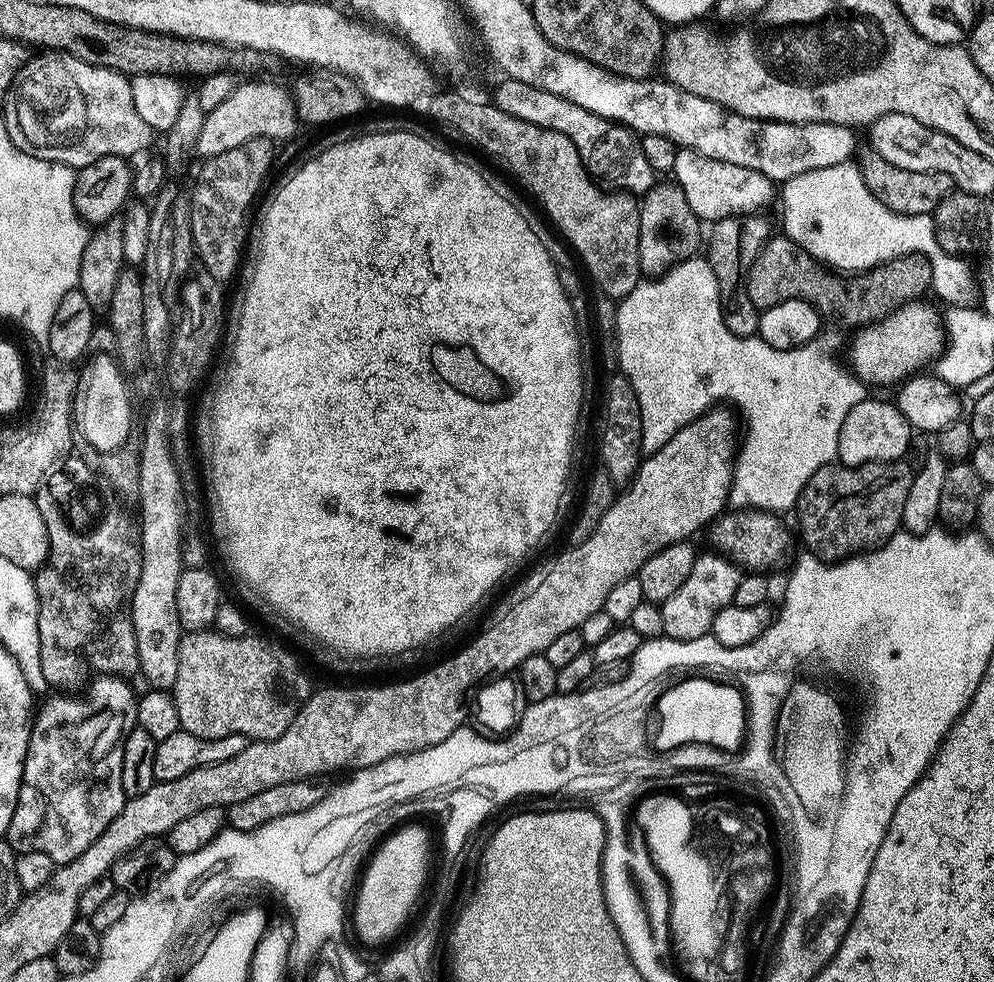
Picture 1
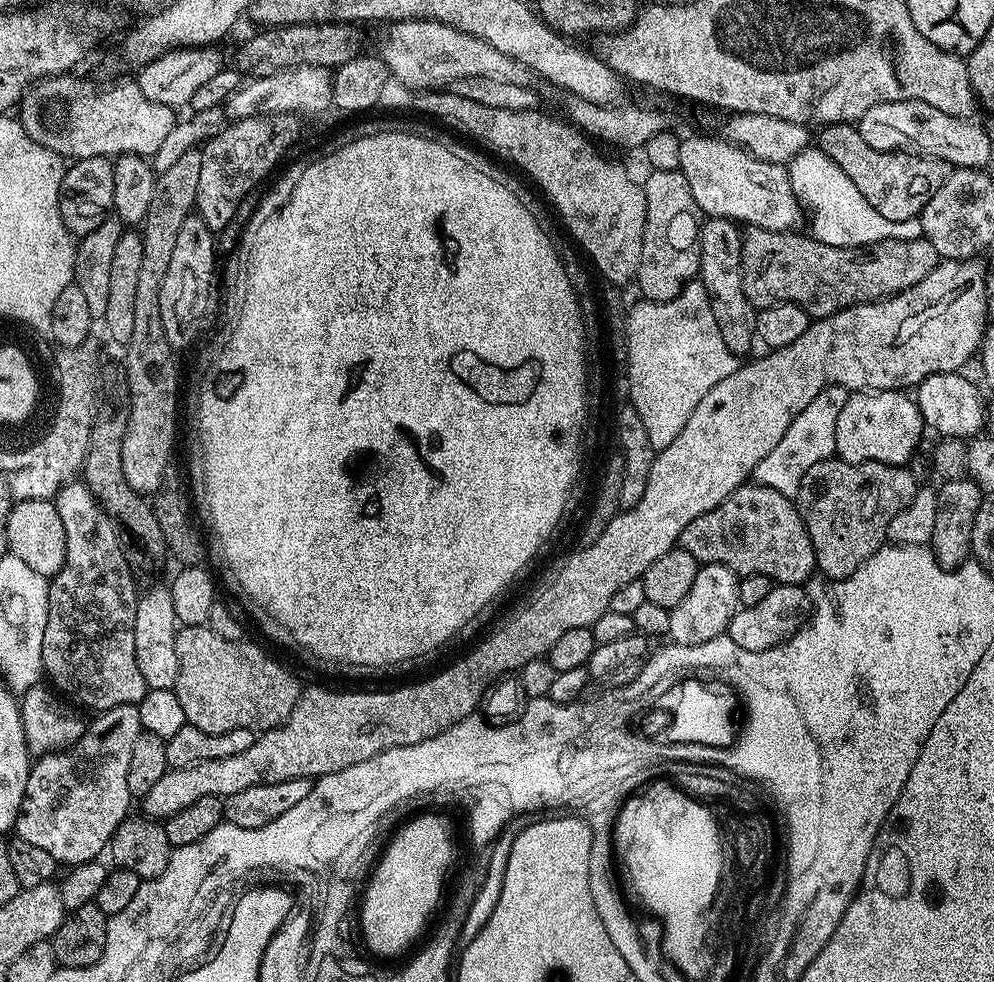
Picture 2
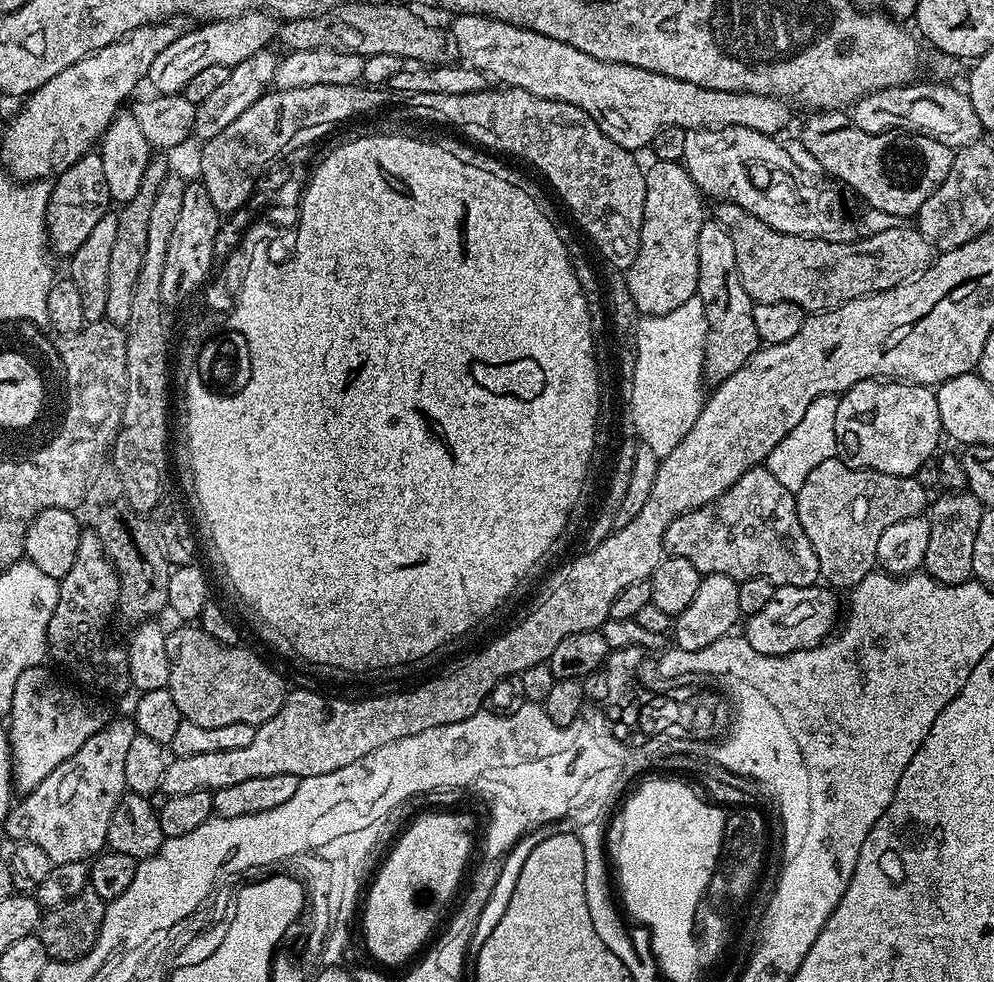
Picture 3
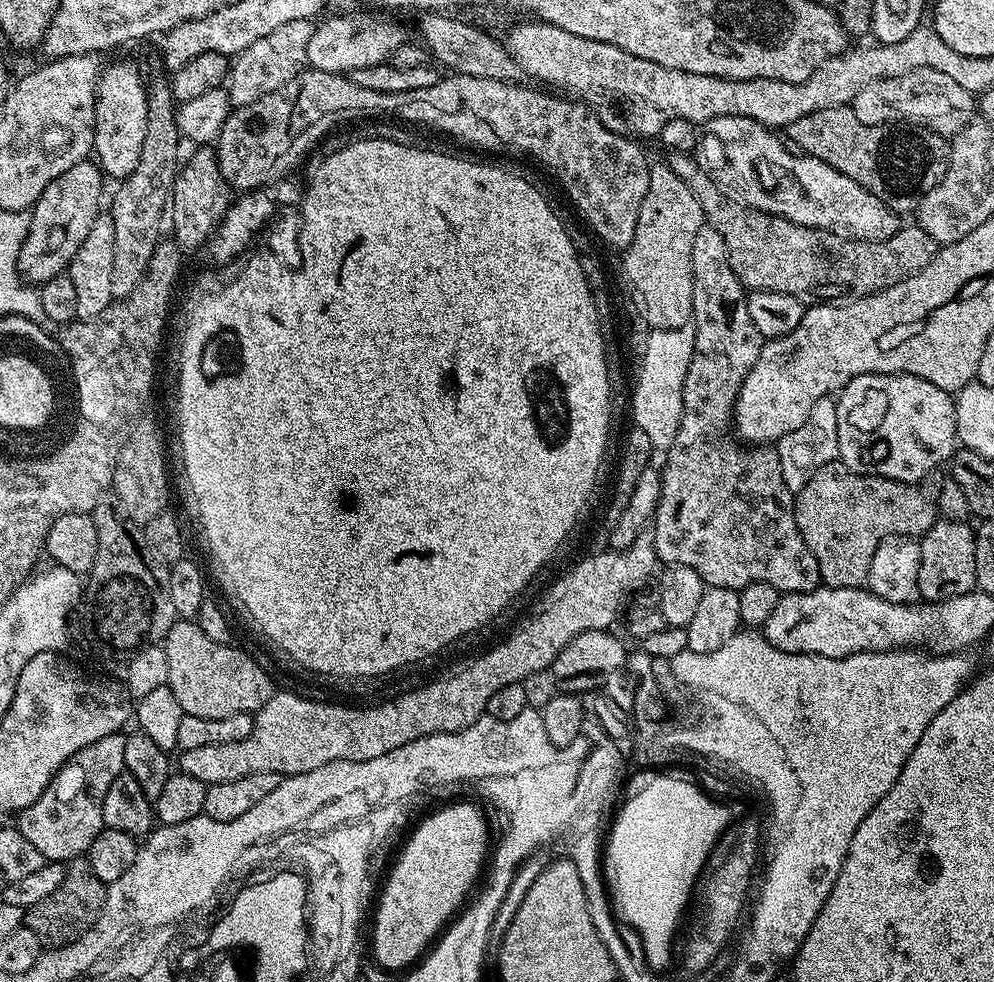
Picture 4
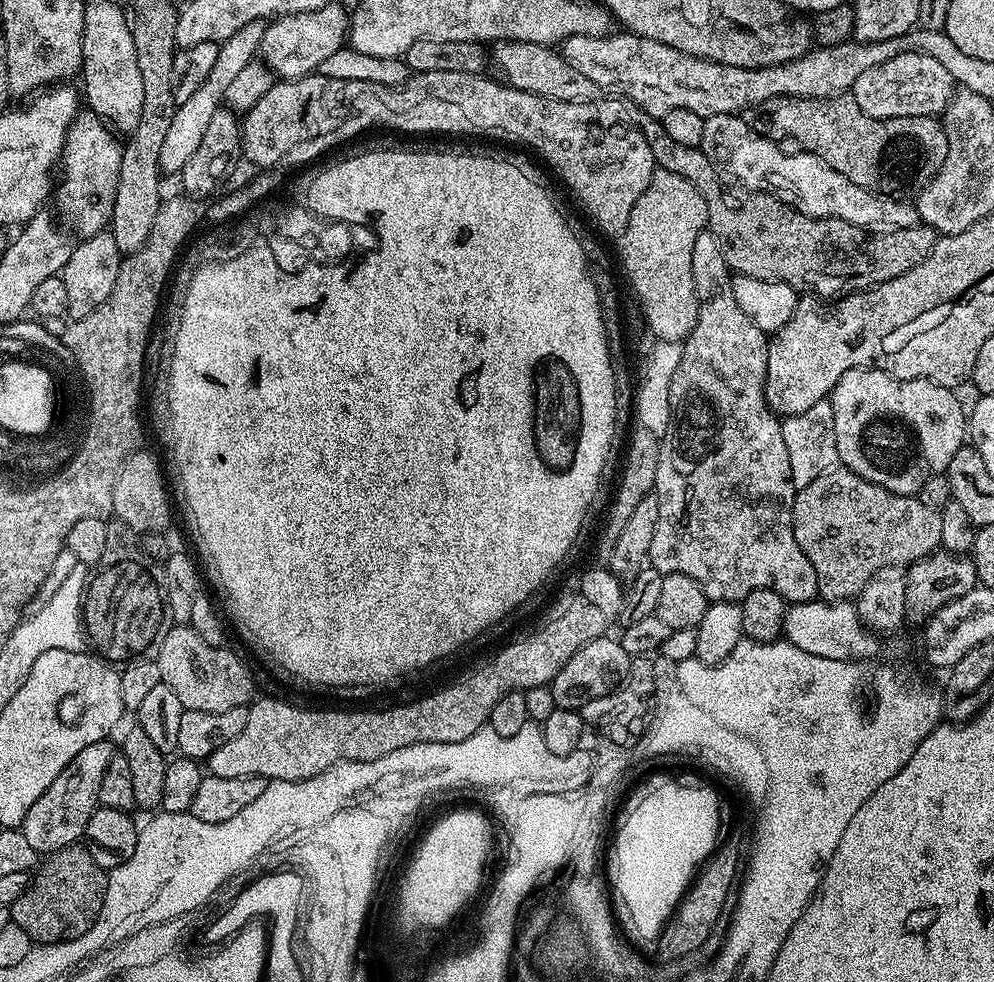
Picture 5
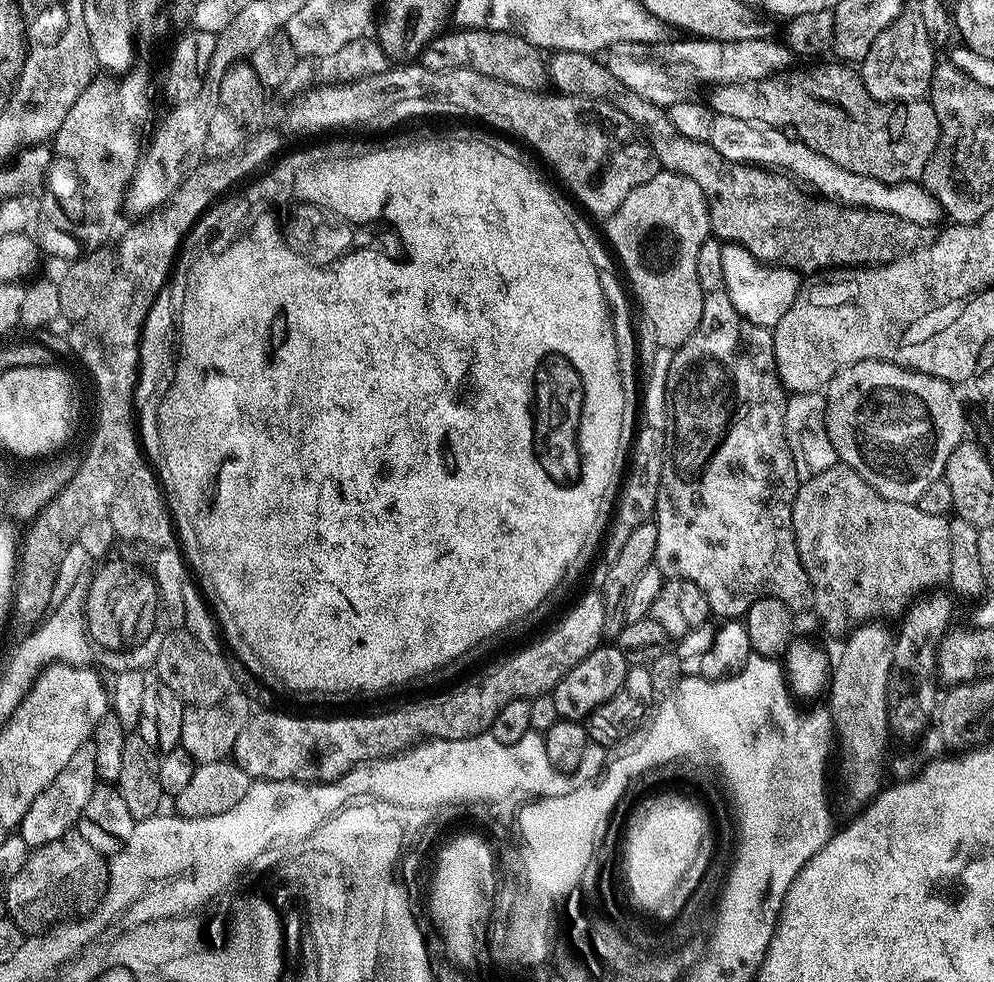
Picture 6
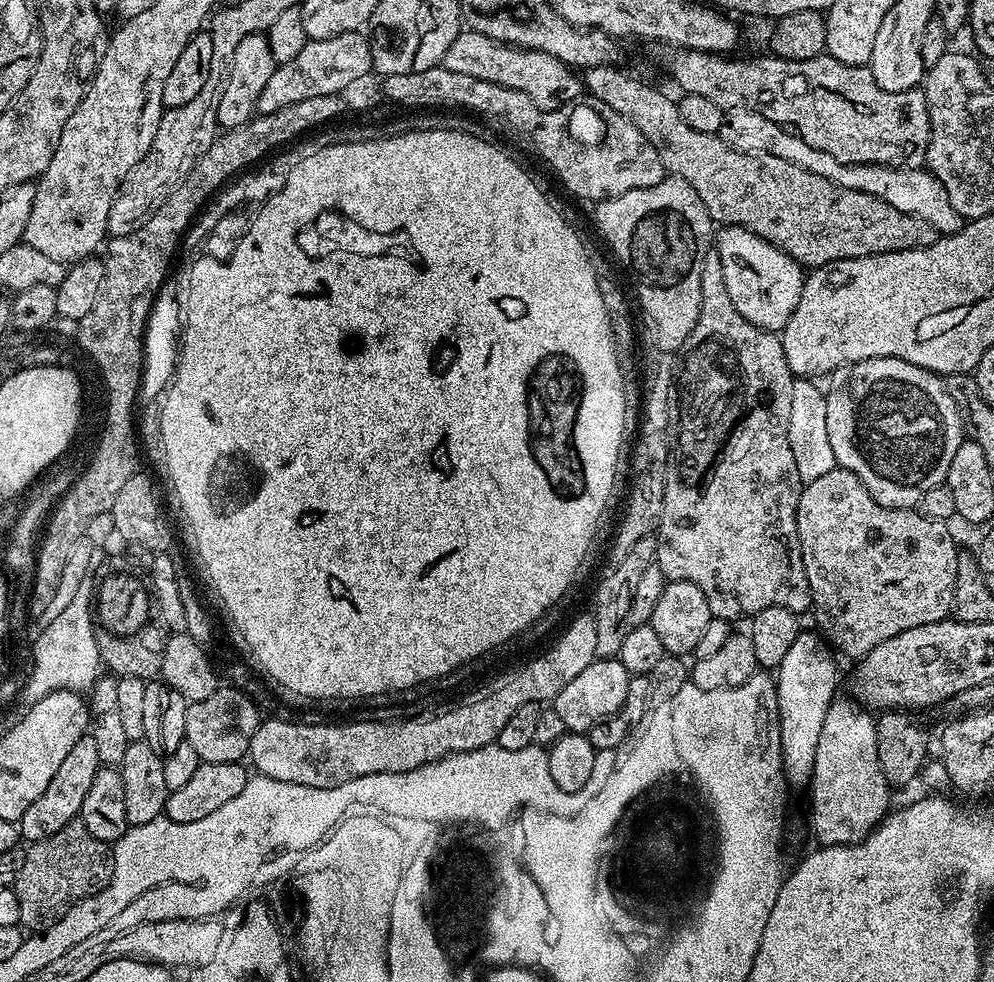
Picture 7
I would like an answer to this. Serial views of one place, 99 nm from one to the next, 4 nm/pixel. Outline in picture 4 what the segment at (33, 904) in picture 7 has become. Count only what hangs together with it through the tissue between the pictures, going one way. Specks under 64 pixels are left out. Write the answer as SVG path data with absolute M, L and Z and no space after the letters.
M77 858L65 867L62 886L50 894L50 898L42 898L24 914L23 923L34 934L38 934L41 945L45 949L64 948L67 944L74 943L86 930L94 926L96 920L104 916L104 903L108 889L100 881L98 874L90 870L87 858Z

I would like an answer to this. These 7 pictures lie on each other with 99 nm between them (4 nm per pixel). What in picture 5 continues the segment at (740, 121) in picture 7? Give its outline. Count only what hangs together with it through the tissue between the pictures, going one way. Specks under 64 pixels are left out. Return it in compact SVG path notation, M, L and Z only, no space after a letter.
M743 115L709 116L704 124L700 148L725 177L733 176L737 185L754 192L768 192L807 216L838 218L859 228L913 228L921 223L915 203L866 190L806 151L784 152L775 139L759 136Z

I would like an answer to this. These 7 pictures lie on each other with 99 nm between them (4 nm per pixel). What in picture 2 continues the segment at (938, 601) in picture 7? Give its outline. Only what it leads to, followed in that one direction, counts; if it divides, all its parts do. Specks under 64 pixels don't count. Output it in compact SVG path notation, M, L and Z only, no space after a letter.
M839 458L823 460L810 470L800 480L800 489L794 498L800 509L800 517L804 528L810 534L810 542L814 546L816 566L819 575L828 576L829 581L845 580L858 566L862 566L876 551L885 547L888 527L894 514L902 514L906 506L914 498L917 490L916 479L907 467L882 462L862 462L851 464Z

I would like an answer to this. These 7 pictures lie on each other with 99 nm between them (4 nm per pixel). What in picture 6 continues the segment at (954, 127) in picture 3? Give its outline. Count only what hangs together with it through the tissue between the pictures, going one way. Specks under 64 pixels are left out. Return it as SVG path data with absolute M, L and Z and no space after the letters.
M905 10L870 46L870 54L859 61L858 71L870 98L879 104L905 104L911 100L923 100L932 87L932 75L938 57L930 34L927 33L923 16L917 10Z

